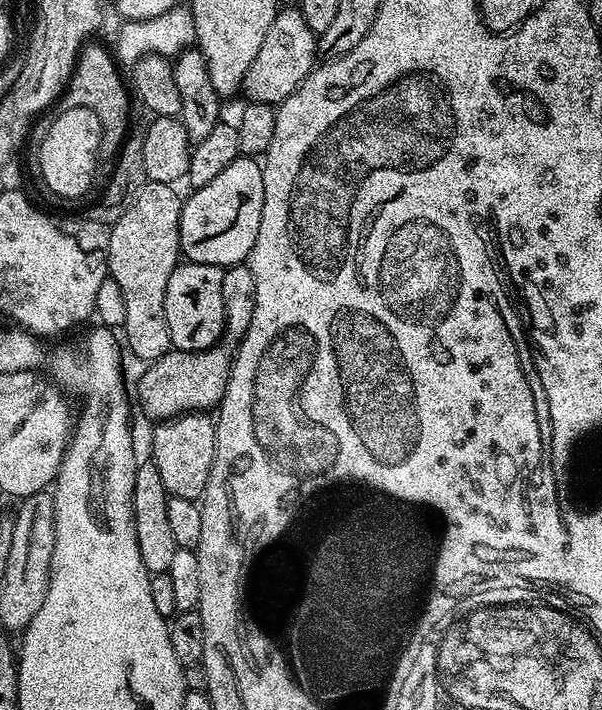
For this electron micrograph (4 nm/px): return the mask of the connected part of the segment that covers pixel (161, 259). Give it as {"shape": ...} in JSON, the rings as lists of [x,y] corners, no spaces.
{"shape":[[[149,182],[138,190],[138,194],[124,207],[124,213],[111,224],[112,233],[106,251],[106,272],[111,280],[118,282],[126,302],[126,322],[122,329],[123,343],[143,362],[162,358],[173,351],[170,342],[170,326],[166,326],[166,282],[174,274],[177,264],[181,263],[180,215],[184,200],[176,193],[177,189],[162,182]]]}

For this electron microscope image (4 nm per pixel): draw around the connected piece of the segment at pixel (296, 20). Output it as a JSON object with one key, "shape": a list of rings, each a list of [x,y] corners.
{"shape":[[[281,7],[270,30],[266,30],[266,38],[262,38],[262,50],[258,50],[258,58],[254,58],[254,62],[250,62],[250,70],[246,70],[242,85],[243,99],[253,104],[279,106],[312,73],[318,60],[317,39],[317,33],[306,26],[299,7]]]}

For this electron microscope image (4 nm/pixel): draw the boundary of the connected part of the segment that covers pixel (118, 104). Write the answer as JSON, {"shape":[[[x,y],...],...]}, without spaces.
{"shape":[[[85,43],[75,59],[67,87],[58,100],[61,109],[85,108],[86,110],[94,110],[94,114],[98,114],[98,122],[102,122],[100,154],[104,158],[107,156],[112,158],[119,153],[120,146],[130,131],[130,123],[128,124],[128,96],[130,100],[130,92],[125,81],[124,84],[120,81],[119,70],[121,71],[115,55],[103,43]]]}

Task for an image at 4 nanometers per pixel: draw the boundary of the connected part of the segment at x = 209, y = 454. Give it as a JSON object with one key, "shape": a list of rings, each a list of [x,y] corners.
{"shape":[[[185,412],[183,416],[161,420],[153,428],[150,460],[158,466],[162,486],[166,486],[169,496],[199,501],[210,478],[210,466],[214,466],[215,419],[204,412]]]}

